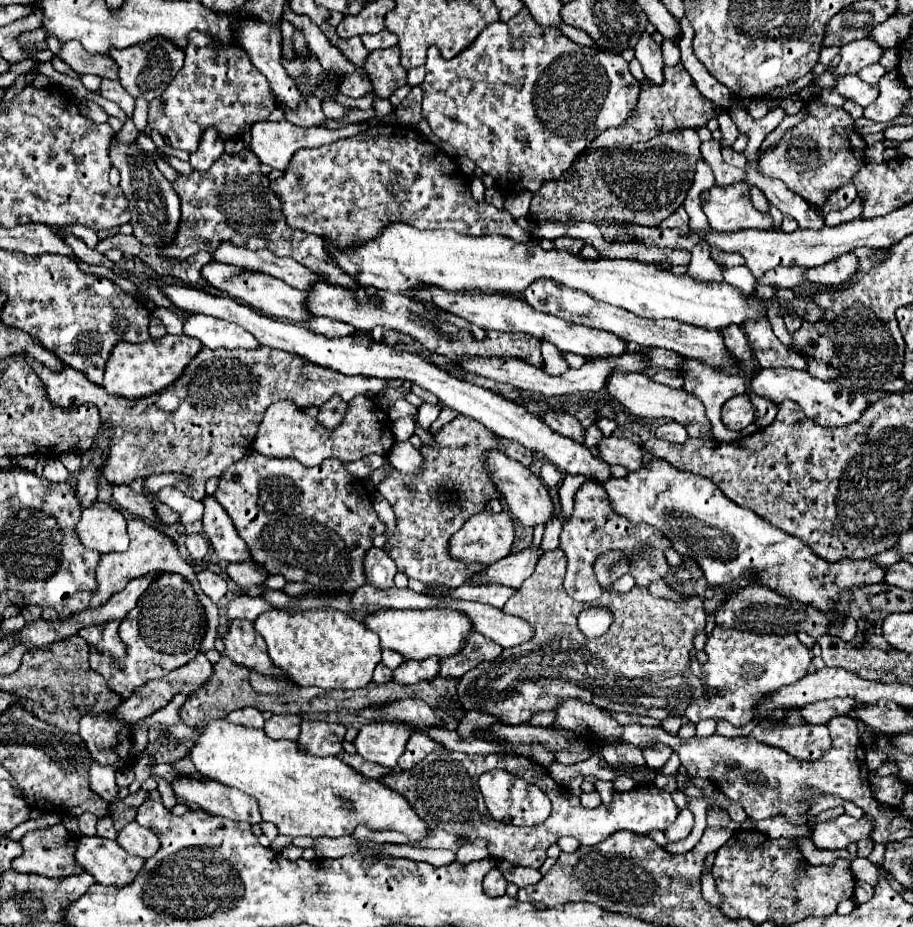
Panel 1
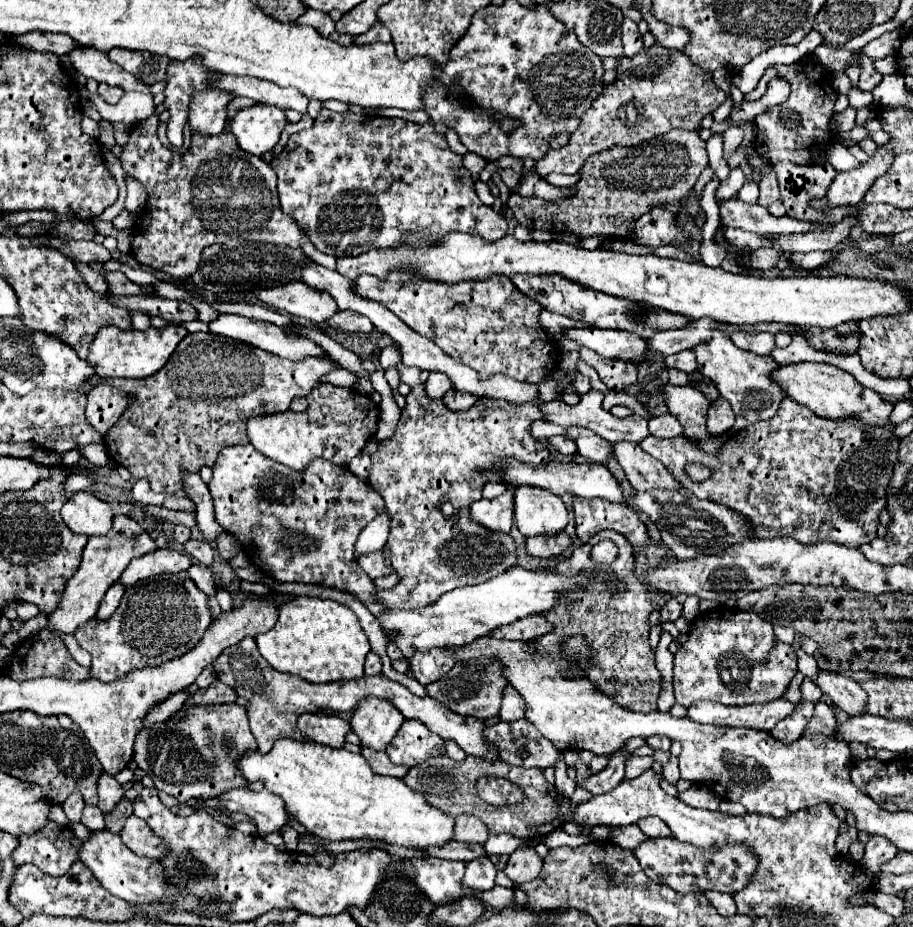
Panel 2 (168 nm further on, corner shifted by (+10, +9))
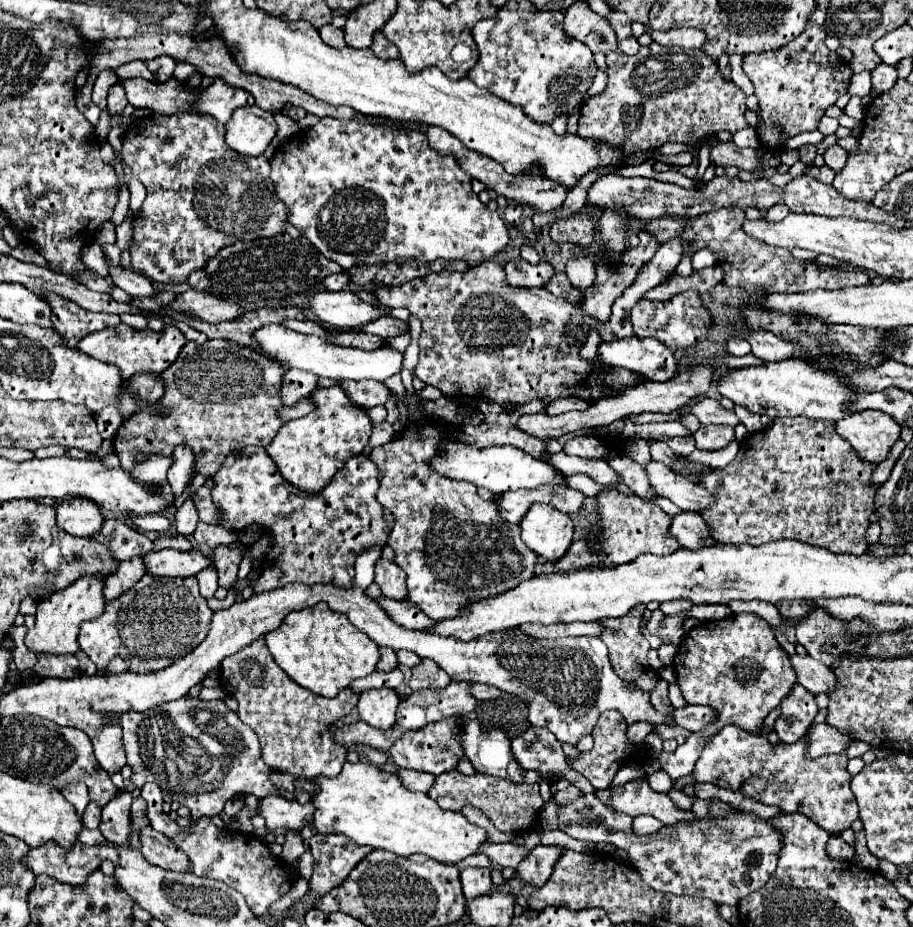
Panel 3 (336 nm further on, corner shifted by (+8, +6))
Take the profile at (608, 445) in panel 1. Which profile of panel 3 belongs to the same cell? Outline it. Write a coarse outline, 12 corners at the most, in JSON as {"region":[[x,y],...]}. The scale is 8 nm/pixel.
{"region":[[652,459],[652,489],[684,511],[714,501],[706,489]]}

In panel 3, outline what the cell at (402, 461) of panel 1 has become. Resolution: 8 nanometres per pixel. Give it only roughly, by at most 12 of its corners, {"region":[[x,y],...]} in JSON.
{"region":[[276,323],[250,337],[284,367],[386,381],[404,355],[328,345]]}

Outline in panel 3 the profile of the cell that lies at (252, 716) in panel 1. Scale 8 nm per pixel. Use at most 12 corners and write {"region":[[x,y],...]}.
{"region":[[224,701],[122,715],[132,783],[218,815],[274,793]]}

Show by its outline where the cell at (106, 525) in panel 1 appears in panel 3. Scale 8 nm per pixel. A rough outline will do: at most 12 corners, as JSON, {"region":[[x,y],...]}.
{"region":[[84,497],[56,505],[56,523],[70,535],[94,537],[104,517]]}

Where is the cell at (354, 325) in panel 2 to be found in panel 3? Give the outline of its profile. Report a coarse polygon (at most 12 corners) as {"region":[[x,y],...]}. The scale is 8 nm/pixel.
{"region":[[390,317],[366,323],[358,331],[382,339],[400,335],[406,323]]}

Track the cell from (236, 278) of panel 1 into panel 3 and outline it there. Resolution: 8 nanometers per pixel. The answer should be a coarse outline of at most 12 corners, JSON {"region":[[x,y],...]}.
{"region":[[318,291],[306,313],[330,329],[356,329],[388,315],[352,291]]}

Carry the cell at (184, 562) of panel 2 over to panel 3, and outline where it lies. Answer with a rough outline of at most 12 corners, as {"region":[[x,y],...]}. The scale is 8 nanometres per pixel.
{"region":[[202,551],[144,555],[148,575],[190,577],[210,565]]}

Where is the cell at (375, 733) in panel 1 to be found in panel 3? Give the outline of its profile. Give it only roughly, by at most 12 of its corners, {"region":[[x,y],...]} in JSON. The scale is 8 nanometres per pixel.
{"region":[[394,689],[360,693],[360,721],[388,731],[396,721]]}

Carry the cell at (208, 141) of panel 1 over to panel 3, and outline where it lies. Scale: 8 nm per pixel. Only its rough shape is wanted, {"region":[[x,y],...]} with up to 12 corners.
{"region":[[222,79],[200,91],[190,113],[226,125],[234,109],[254,105],[252,93]]}

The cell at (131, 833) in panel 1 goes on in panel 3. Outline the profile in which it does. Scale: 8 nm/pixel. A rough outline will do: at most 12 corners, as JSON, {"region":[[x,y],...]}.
{"region":[[152,827],[140,831],[146,861],[190,871],[188,857]]}

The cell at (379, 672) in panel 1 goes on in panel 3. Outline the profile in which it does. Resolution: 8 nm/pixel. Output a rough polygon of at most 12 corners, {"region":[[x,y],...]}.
{"region":[[382,647],[376,671],[392,671],[396,651]]}

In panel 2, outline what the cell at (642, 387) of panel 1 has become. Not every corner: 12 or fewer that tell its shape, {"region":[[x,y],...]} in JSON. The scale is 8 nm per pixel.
{"region":[[666,386],[668,410],[690,440],[708,440],[710,400],[694,386]]}

